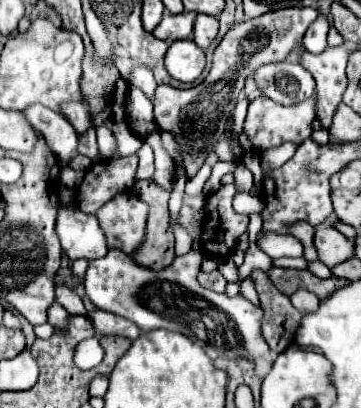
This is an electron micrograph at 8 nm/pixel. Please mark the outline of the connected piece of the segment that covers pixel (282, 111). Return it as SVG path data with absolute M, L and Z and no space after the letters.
M262 95L262 97L254 99L248 107L248 115L246 115L246 121L244 121L244 133L250 139L252 149L262 153L262 151L278 147L286 141L300 145L312 133L312 127L310 127L312 119L314 119L314 97L308 99L308 101L302 101L300 105L284 107L284 105L276 105L270 97Z

